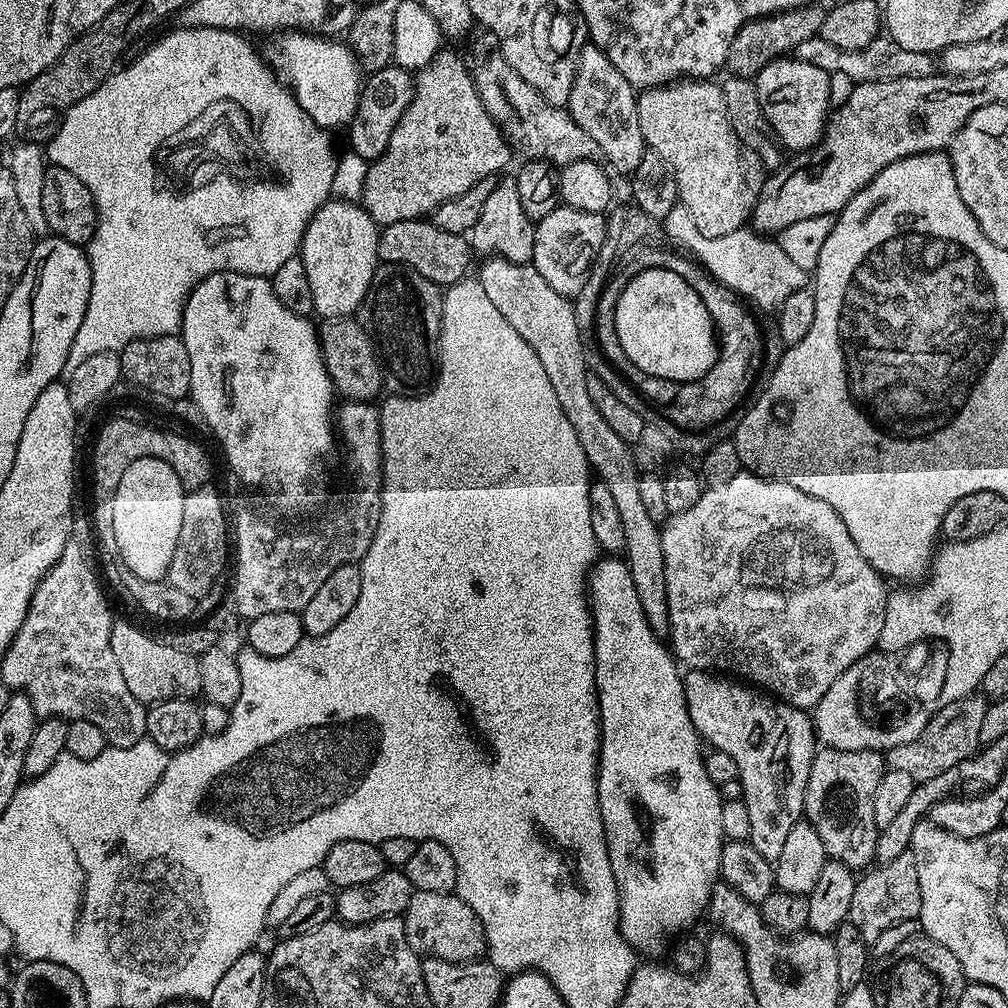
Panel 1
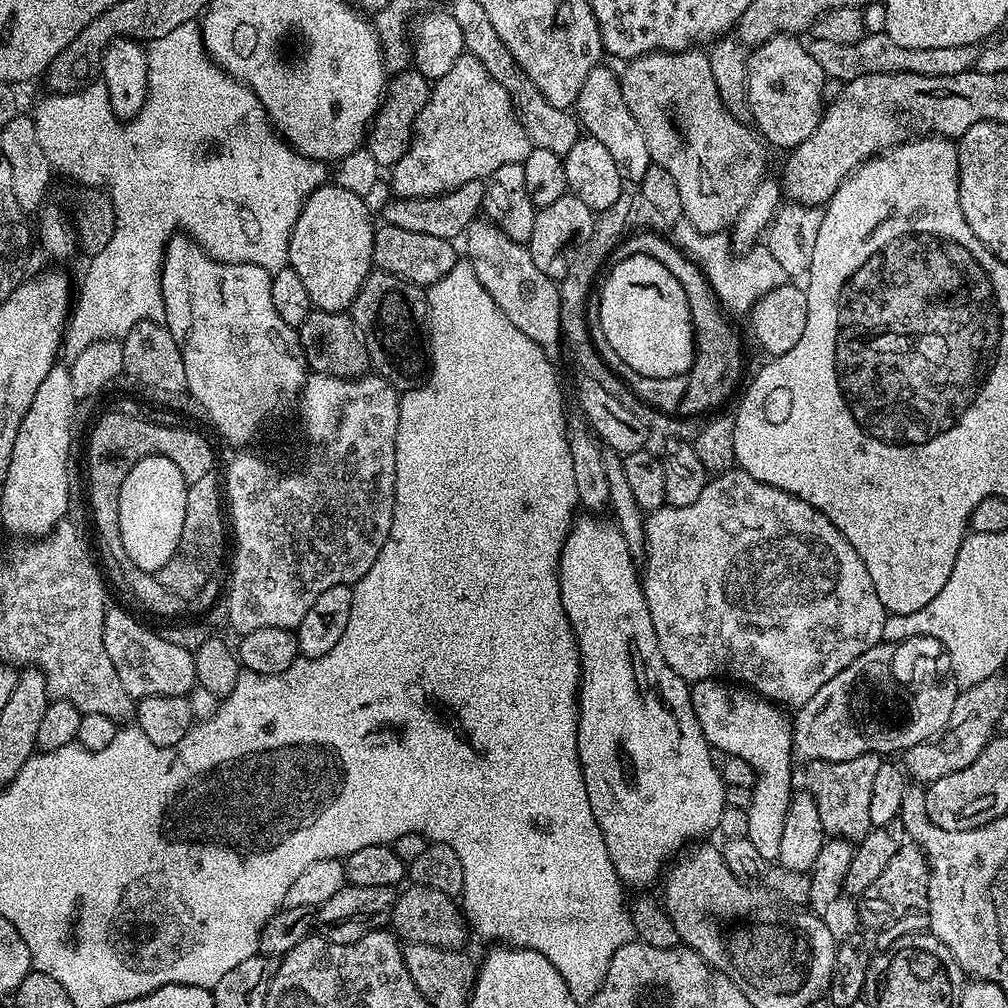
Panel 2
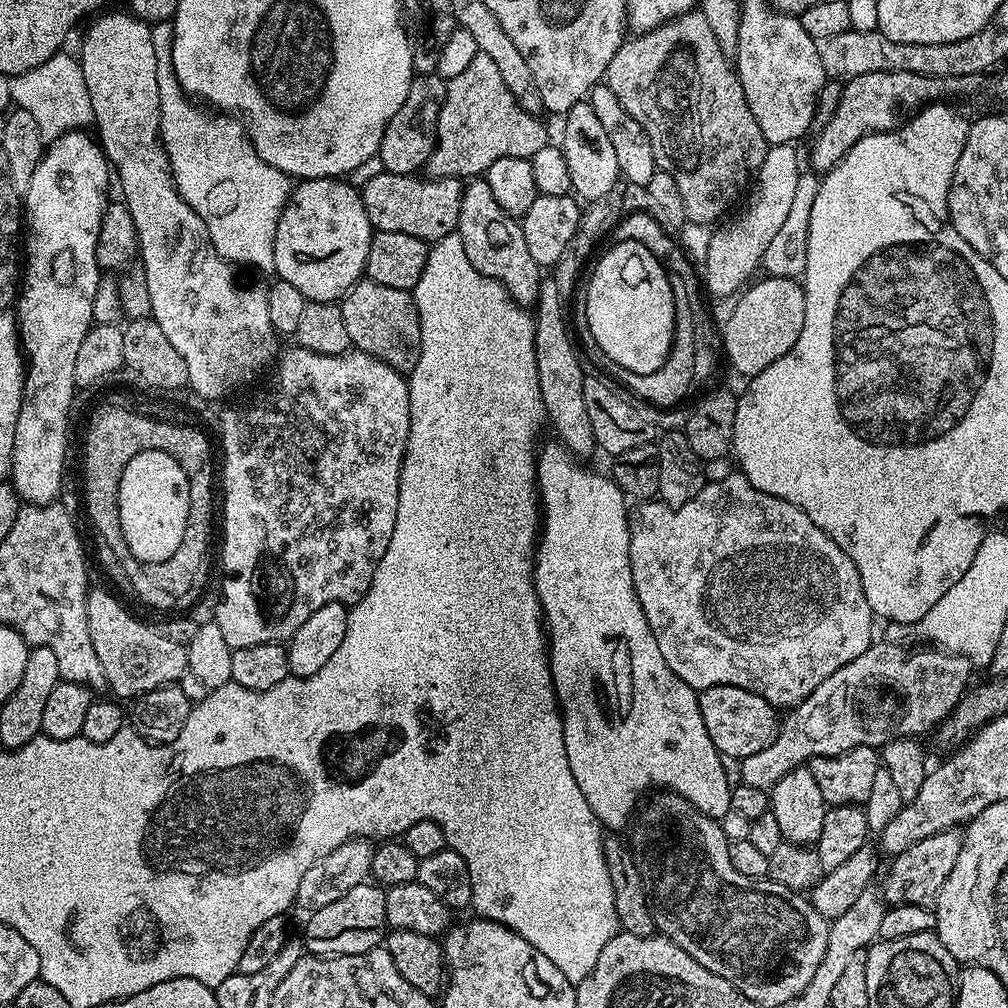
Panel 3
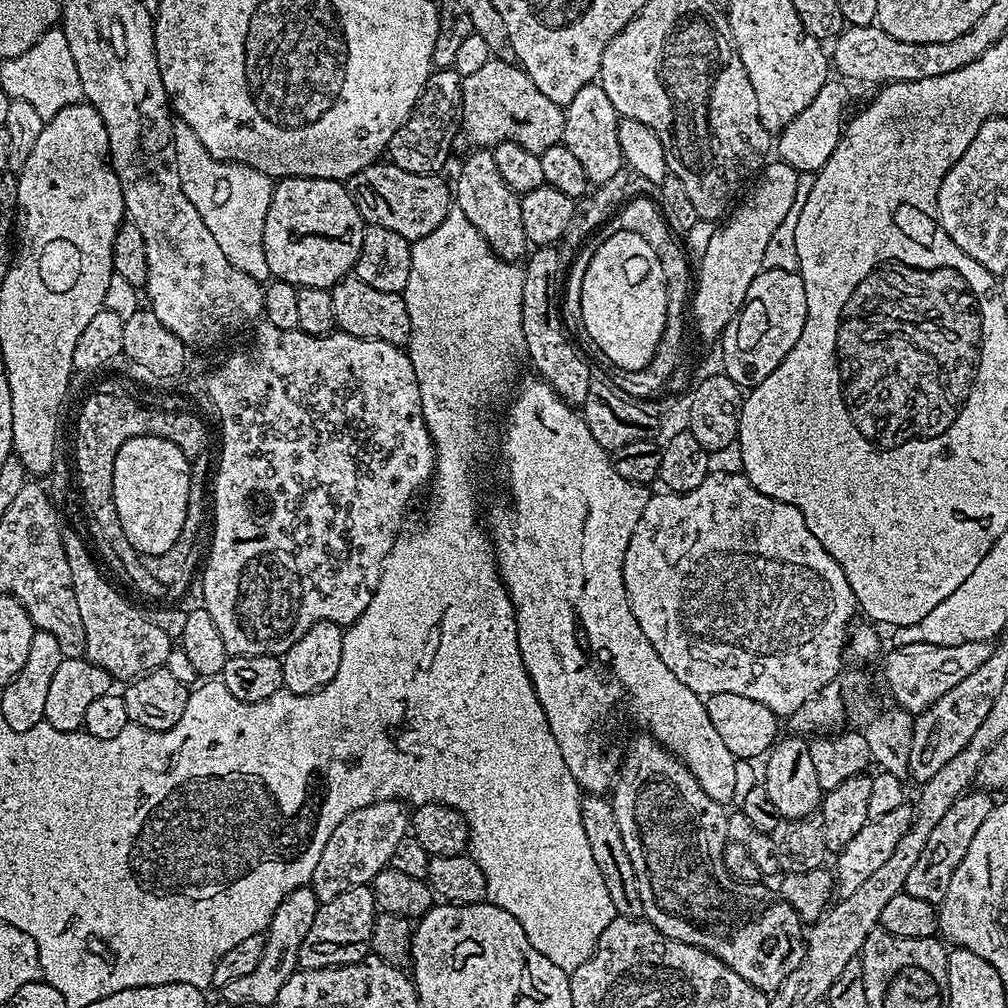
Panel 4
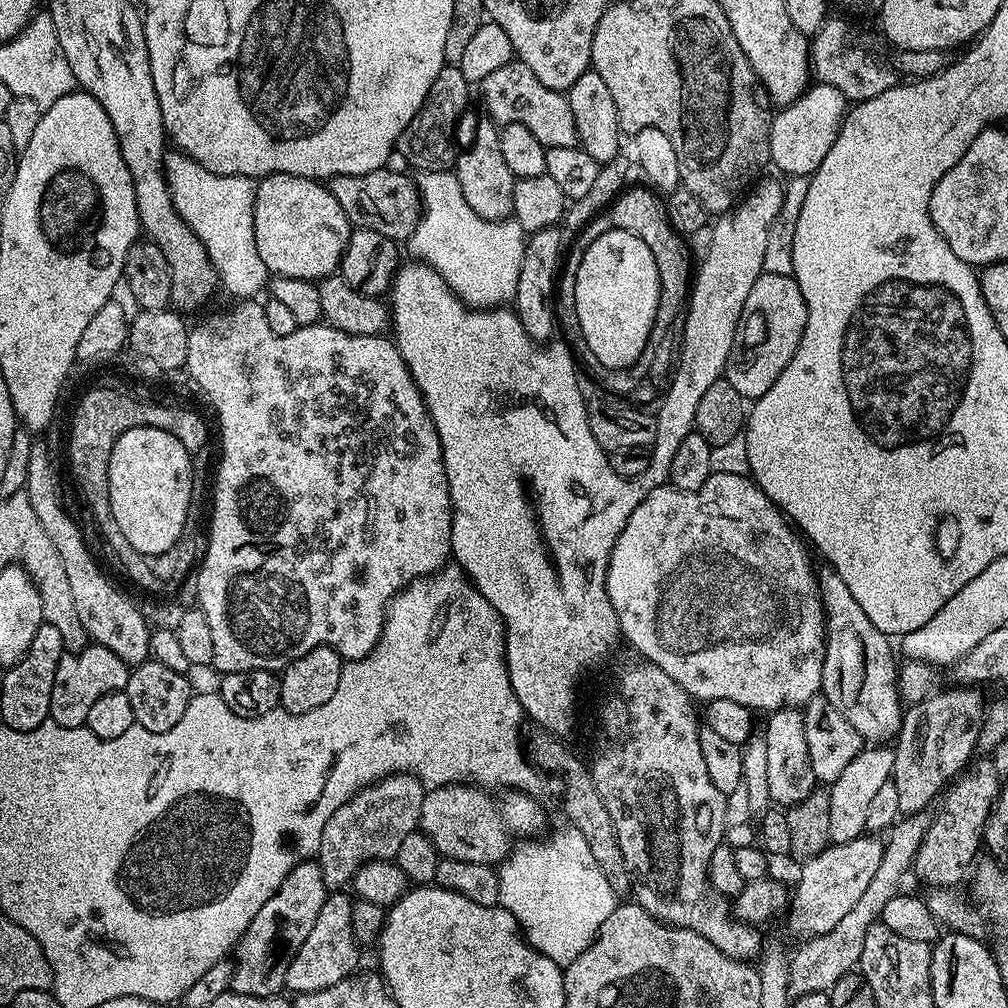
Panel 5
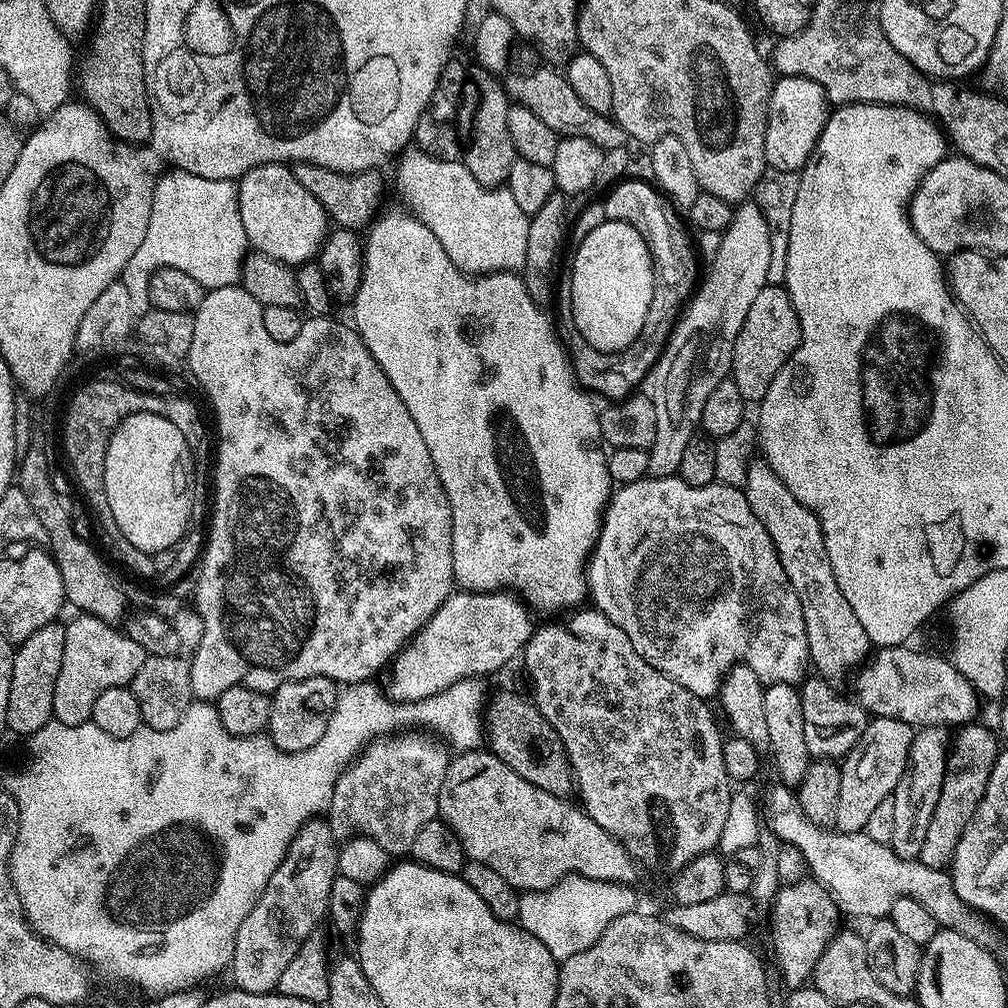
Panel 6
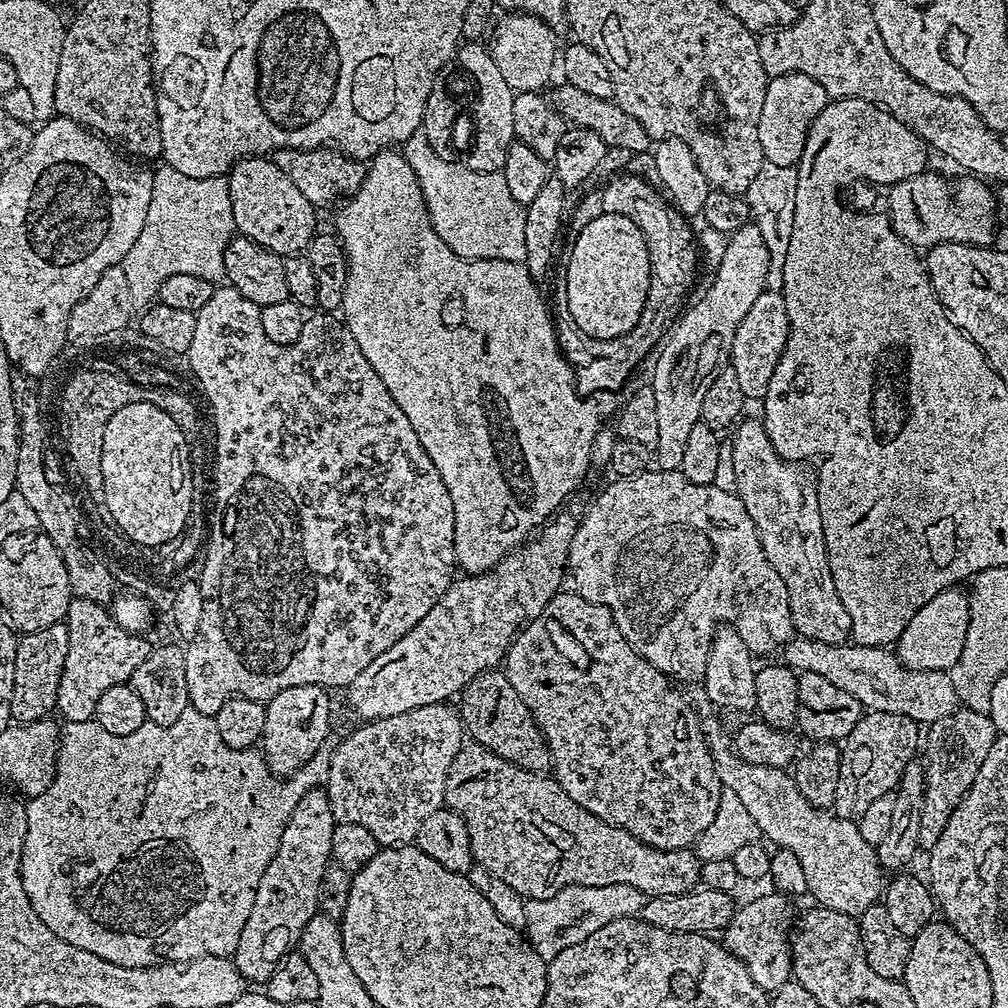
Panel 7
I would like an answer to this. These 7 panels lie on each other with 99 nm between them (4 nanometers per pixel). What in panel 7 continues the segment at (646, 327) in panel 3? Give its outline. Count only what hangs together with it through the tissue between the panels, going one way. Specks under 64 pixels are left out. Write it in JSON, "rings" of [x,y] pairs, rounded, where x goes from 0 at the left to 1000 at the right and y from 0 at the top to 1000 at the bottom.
{"rings":[[[599,208],[594,211],[596,214],[591,214],[575,231],[571,234],[571,239],[567,242],[567,263],[560,270],[560,294],[559,301],[563,302],[565,312],[567,313],[567,320],[571,322],[573,327],[577,327],[580,334],[588,337],[614,337],[615,334],[630,323],[633,315],[639,307],[641,300],[641,292],[645,284],[645,256],[643,255],[643,245],[639,239],[637,228],[631,223],[631,219],[626,214],[619,214],[614,208]]]}

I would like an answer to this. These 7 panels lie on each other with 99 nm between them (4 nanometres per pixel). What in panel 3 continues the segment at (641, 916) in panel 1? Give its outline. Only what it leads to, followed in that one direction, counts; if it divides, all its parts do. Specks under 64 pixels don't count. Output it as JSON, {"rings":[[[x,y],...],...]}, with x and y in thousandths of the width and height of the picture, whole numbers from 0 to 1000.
{"rings":[[[547,439],[541,444],[539,441],[532,453],[534,496],[538,501],[538,527],[534,532],[530,553],[530,574],[544,632],[544,660],[548,666],[552,695],[556,698],[556,711],[560,717],[560,735],[562,736],[562,752],[565,752],[565,768],[569,768],[569,776],[573,776],[573,784],[577,784],[585,804],[589,804],[591,813],[600,822],[622,822],[633,799],[640,793],[641,788],[648,784],[662,784],[671,786],[674,790],[680,790],[696,808],[713,814],[726,803],[727,779],[723,778],[720,772],[714,745],[710,743],[708,736],[704,736],[704,728],[700,728],[700,716],[696,716],[691,684],[677,677],[677,673],[673,673],[673,669],[669,669],[669,665],[661,661],[661,653],[657,653],[657,645],[653,645],[653,636],[649,634],[649,625],[645,625],[645,617],[641,617],[641,609],[637,609],[637,597],[633,597],[633,589],[629,585],[629,573],[625,565],[624,497],[619,487],[607,476],[606,471],[599,469],[598,472],[595,468],[582,468],[575,461],[578,459],[573,458],[572,453],[563,448],[559,440]]]}

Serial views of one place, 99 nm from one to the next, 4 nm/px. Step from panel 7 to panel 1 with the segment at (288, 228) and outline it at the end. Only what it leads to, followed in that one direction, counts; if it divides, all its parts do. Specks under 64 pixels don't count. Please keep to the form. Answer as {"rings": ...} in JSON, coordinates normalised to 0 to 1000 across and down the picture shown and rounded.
{"rings":[[[327,196],[308,216],[302,229],[302,239],[298,241],[297,255],[304,264],[304,277],[312,295],[312,311],[314,314],[326,317],[356,311],[357,302],[367,288],[367,280],[375,265],[375,224],[367,212],[356,201],[348,198]]]}

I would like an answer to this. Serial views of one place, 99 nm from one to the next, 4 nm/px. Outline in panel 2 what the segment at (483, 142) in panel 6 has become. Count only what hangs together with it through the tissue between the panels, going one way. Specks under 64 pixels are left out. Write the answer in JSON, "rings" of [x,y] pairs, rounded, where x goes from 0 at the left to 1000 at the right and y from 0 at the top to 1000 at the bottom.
{"rings":[[[474,216],[464,225],[463,261],[468,264],[468,271],[478,280],[482,292],[490,296],[494,308],[537,345],[546,355],[552,355],[558,349],[556,331],[556,288],[553,279],[547,278],[534,264],[530,264],[530,256],[526,256],[521,243],[510,240],[487,218]]]}

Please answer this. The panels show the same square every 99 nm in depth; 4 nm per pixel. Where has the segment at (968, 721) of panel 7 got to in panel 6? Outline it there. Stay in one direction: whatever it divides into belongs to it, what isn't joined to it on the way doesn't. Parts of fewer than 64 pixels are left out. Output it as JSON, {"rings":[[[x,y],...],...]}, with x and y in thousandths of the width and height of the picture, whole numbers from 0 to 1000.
{"rings":[[[969,716],[955,719],[952,731],[947,731],[942,744],[942,754],[947,761],[937,772],[935,788],[931,788],[931,800],[927,800],[927,808],[923,812],[923,819],[919,823],[919,835],[915,835],[912,853],[924,861],[939,862],[943,858],[950,835],[964,814],[968,801],[974,796],[974,788],[978,788],[978,776],[982,776],[982,764],[988,755],[990,730],[987,725],[975,722]]]}

